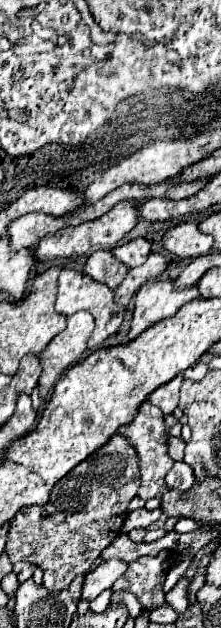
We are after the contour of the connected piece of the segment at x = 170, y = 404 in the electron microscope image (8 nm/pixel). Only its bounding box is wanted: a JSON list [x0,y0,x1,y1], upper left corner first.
[148,375,184,415]

